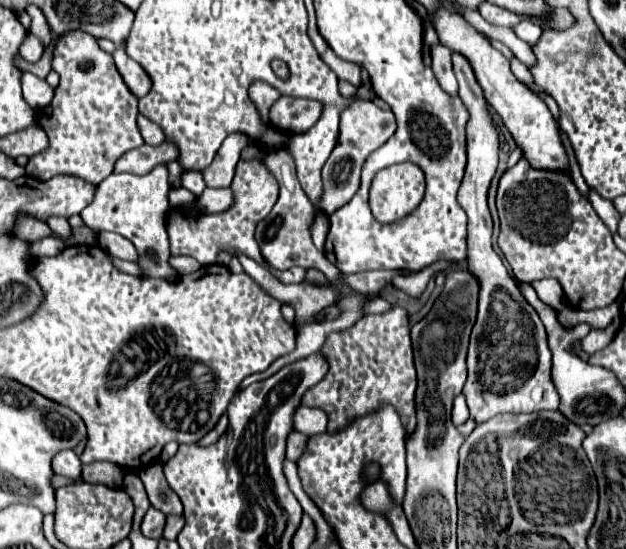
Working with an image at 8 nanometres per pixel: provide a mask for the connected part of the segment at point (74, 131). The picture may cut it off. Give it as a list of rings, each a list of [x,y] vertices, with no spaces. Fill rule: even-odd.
[[[68,31],[59,36],[52,69],[60,75],[60,85],[50,107],[38,113],[38,125],[48,133],[52,149],[30,157],[26,175],[46,181],[60,173],[76,173],[98,185],[112,173],[122,153],[144,145],[136,125],[138,99],[128,93],[112,55],[102,51],[98,41],[84,31]]]

